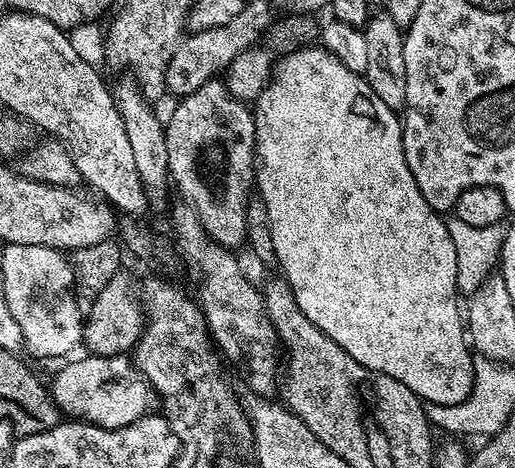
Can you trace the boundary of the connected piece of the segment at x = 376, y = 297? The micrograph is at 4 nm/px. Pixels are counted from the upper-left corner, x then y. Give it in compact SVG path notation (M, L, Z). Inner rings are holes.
M322 45L303 47L289 55L280 56L276 60L269 84L252 104L251 110L257 138L255 159L259 164L259 170L255 175L255 187L259 192L259 198L266 203L274 260L276 265L281 266L280 274L291 285L295 301L299 309L303 309L307 321L311 321L324 335L331 337L335 345L339 345L347 354L355 357L359 365L378 371L380 375L395 377L395 381L403 381L403 385L407 385L407 389L411 389L411 393L415 393L426 404L451 406L465 402L475 388L473 363L475 357L468 345L465 321L457 305L458 257L446 220L431 209L423 193L419 193L419 185L415 185L411 169L407 169L398 112L383 105L383 101L379 101L379 93L371 89L364 74L352 72L339 57Z

